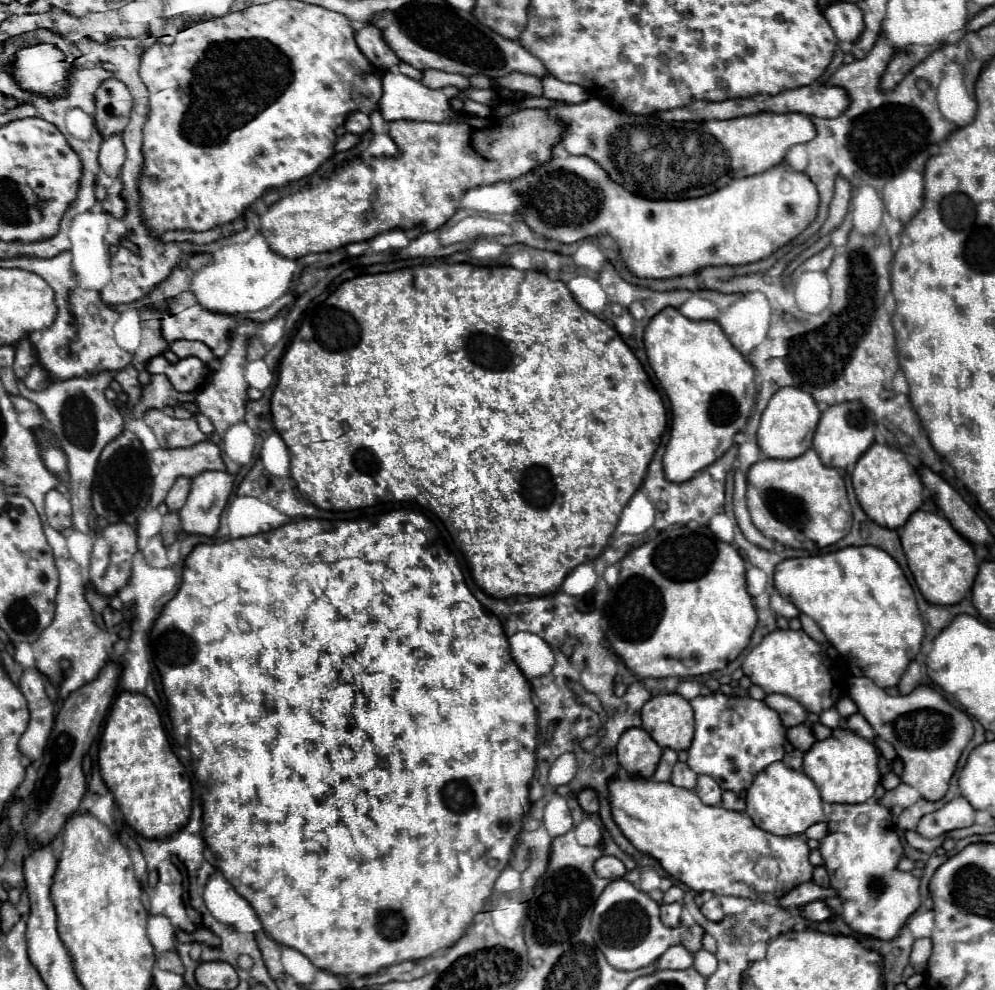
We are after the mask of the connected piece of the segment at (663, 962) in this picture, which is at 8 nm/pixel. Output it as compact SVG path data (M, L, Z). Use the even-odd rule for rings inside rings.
M671 945L657 963L659 969L689 969L693 965L693 953L683 945Z

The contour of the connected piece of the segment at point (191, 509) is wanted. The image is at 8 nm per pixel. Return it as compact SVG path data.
M203 471L201 475L193 477L189 499L179 511L183 531L207 537L215 535L221 511L227 505L231 491L233 479L229 473Z

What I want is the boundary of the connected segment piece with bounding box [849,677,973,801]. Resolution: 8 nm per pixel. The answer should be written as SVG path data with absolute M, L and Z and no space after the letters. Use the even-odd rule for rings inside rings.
M851 677L849 697L857 703L859 713L869 721L873 731L889 741L903 759L903 783L915 787L925 799L941 799L949 787L949 779L955 771L961 751L973 737L971 719L927 685L919 685L909 695L893 697L877 687L869 677Z

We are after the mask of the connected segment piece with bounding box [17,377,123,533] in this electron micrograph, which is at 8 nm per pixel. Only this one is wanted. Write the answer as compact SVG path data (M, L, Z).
M75 377L69 381L57 381L57 383L51 383L43 391L31 391L23 385L21 379L17 379L17 387L23 397L37 403L43 417L53 425L57 441L69 461L73 529L77 529L81 533L91 533L93 531L93 527L89 523L89 519L91 519L91 483L95 477L97 459L99 459L105 443L113 441L123 431L121 413L113 405L109 405L103 391L97 391L99 387L95 387L95 383L91 383L89 379Z

